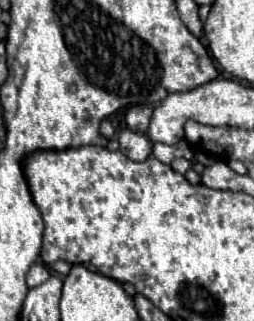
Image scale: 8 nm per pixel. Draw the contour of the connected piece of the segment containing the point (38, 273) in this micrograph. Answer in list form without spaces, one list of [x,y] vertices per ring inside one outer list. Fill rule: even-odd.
[[[36,262],[30,270],[28,270],[28,276],[26,276],[26,284],[30,286],[30,288],[34,288],[34,286],[40,286],[42,282],[46,282],[50,278],[50,270],[44,266],[44,264],[40,264],[40,262]]]

